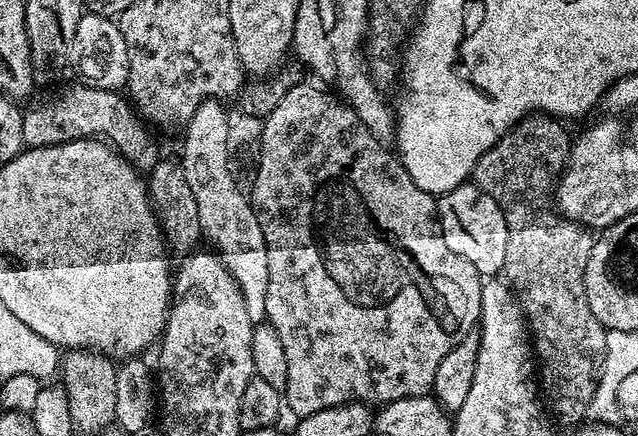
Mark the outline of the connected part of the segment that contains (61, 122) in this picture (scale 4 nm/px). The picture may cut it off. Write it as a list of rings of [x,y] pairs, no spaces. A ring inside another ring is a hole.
[[[74,83],[67,93],[63,93],[49,101],[27,109],[23,114],[22,137],[28,148],[39,148],[41,146],[60,145],[61,142],[79,141],[103,136],[111,142],[116,150],[122,154],[141,173],[149,173],[151,169],[161,160],[159,147],[152,135],[150,128],[143,119],[135,112],[134,106],[126,99],[121,99],[118,92],[114,90],[91,88],[80,83]]]

